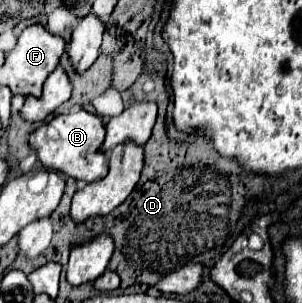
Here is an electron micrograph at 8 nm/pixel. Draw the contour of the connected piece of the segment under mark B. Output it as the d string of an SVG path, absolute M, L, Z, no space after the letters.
M71 111L55 115L53 119L45 121L41 127L31 131L29 147L45 169L63 173L77 181L93 183L107 175L107 159L99 151L103 139L105 139L105 127L101 117L87 111Z

